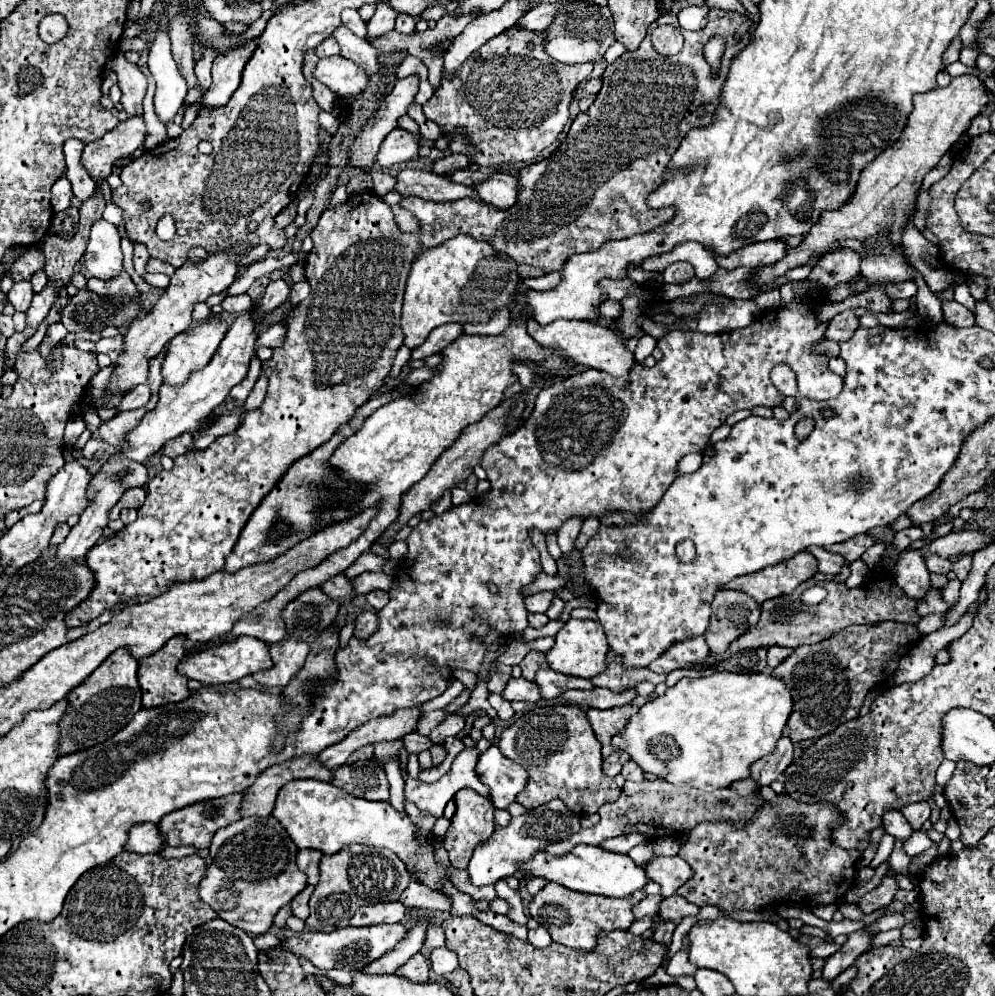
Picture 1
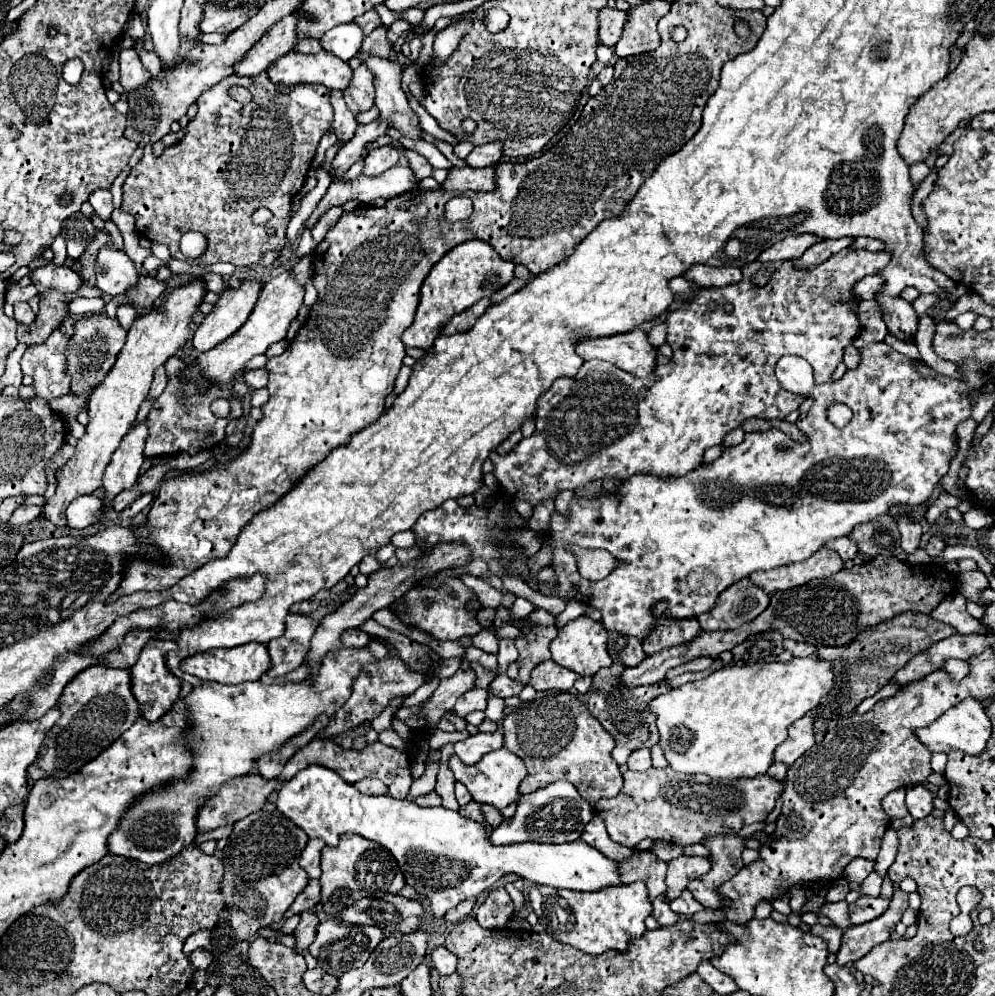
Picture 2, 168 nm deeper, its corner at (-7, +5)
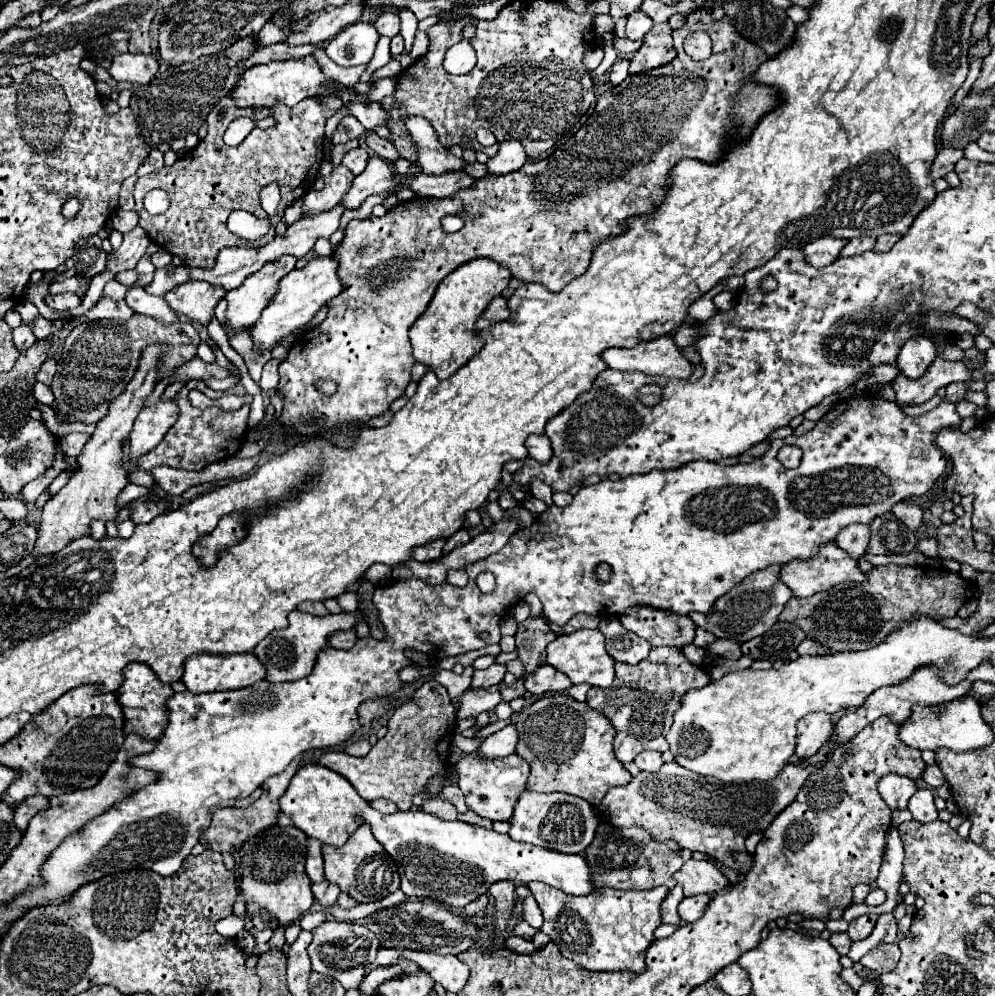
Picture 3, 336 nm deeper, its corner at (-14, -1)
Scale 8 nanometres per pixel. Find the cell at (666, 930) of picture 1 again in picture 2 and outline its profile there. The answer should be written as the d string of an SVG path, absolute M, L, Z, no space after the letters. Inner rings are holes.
M659 895L657 899L653 899L653 917L665 927L665 925L675 925L679 921L679 915L673 913L669 909L669 901L665 899L665 895Z

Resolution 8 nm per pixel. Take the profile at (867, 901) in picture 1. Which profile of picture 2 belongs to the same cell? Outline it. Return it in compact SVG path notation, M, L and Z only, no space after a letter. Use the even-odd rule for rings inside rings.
M861 897L849 905L849 917L853 925L869 923L871 919L879 917L889 907L889 901L883 897Z

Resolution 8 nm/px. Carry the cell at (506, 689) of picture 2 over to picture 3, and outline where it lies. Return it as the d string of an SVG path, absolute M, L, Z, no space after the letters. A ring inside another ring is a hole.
M492 685L488 689L468 689L462 695L462 705L458 709L458 719L478 717L484 711L492 711L498 703L502 703L500 685Z

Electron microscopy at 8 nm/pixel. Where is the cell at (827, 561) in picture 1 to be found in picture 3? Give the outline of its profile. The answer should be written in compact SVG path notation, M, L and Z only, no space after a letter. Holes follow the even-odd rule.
M848 525L836 537L836 545L854 559L860 559L866 555L868 541L870 541L868 525Z

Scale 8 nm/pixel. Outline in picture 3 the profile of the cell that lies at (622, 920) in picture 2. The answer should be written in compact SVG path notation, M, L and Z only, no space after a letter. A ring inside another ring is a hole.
M532 883L528 889L534 893L538 907L544 915L544 931L556 943L564 957L576 961L590 971L634 971L646 969L644 955L654 941L654 929L660 921L660 903L668 889L654 887L650 891L620 891L600 887L588 897L568 897L548 885Z

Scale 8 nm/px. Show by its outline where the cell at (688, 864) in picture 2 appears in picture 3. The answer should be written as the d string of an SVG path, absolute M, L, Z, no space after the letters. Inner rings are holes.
M686 861L674 879L684 887L684 895L716 893L726 889L728 879L708 861Z

